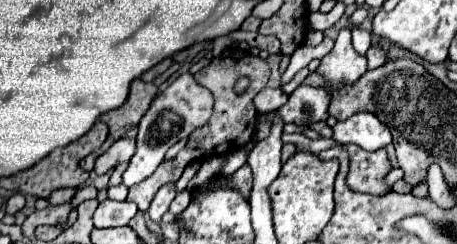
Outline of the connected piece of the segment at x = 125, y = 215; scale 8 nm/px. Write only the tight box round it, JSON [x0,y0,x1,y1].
[93,198,137,228]

